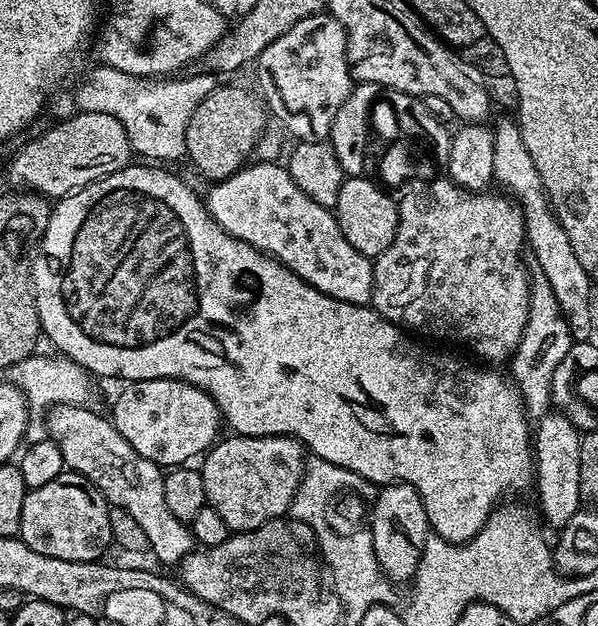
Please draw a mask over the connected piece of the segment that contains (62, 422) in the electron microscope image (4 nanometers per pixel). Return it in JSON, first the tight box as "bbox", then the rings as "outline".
{"bbox":[46,405,194,567],"outline":[[[87,405],[54,406],[47,411],[46,430],[52,441],[58,444],[58,448],[62,448],[62,460],[65,467],[73,474],[86,476],[86,480],[90,480],[90,484],[94,484],[94,488],[102,492],[109,507],[117,506],[130,512],[130,516],[134,516],[134,521],[146,531],[150,554],[153,554],[158,561],[175,567],[187,554],[192,553],[194,539],[191,529],[180,522],[178,516],[170,512],[170,508],[166,508],[165,471],[155,466],[150,460],[146,460],[146,456],[138,456],[138,452],[134,452],[134,448],[126,444],[126,436],[122,436],[122,432],[118,432],[118,428],[105,415],[103,418],[102,415],[88,409]]]}

